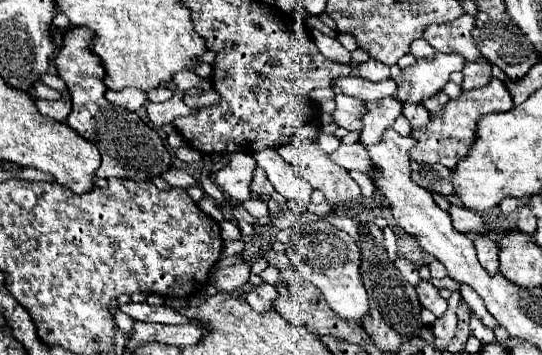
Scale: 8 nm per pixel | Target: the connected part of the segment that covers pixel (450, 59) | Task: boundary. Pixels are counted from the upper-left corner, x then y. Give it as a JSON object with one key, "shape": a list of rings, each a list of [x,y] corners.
{"shape":[[[436,52],[434,58],[418,58],[414,66],[408,66],[398,78],[394,78],[398,84],[394,98],[402,102],[424,102],[428,96],[434,96],[444,88],[452,72],[462,68],[464,58],[454,52]]]}

